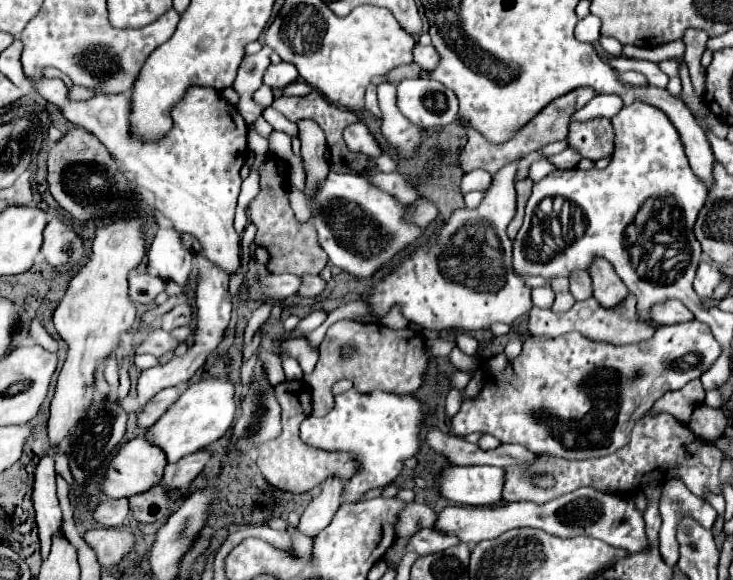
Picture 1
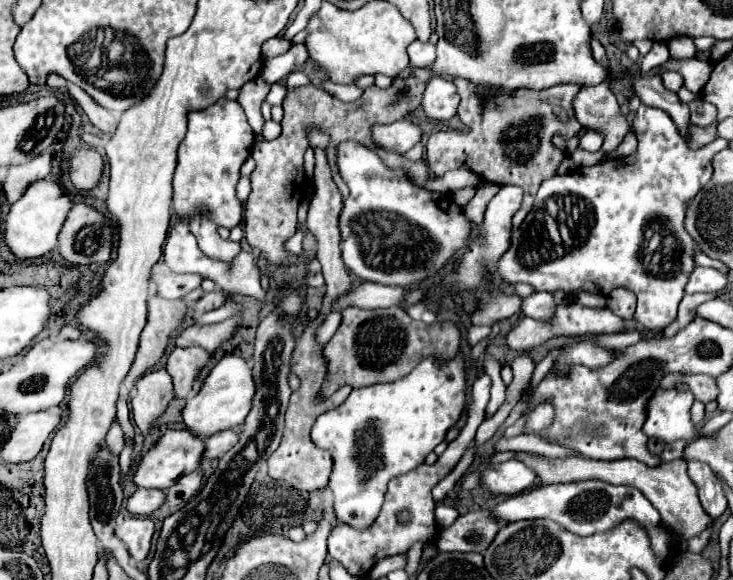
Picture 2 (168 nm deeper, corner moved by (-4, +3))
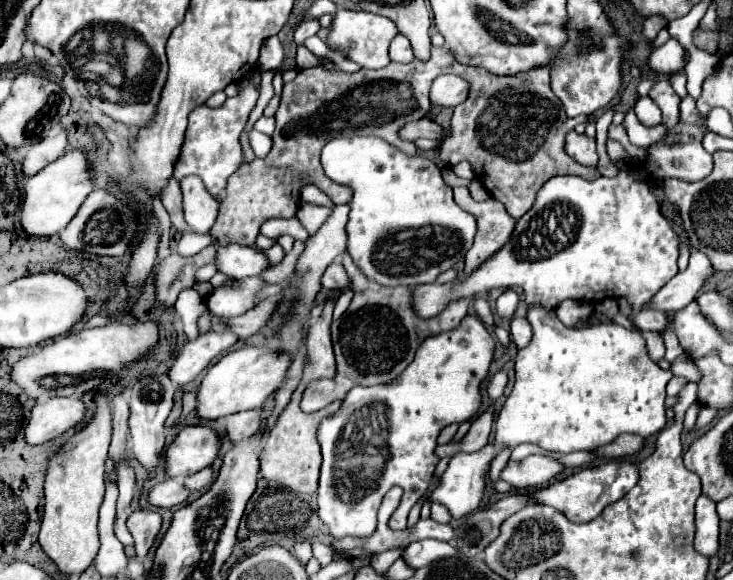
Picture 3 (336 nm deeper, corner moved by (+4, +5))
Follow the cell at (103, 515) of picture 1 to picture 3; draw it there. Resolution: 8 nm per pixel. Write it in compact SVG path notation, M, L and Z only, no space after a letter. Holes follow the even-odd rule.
M173 478L173 480L165 480L157 486L153 486L147 494L147 502L157 508L171 508L171 506L183 504L187 500L187 496L189 496L189 492L183 488L181 480Z

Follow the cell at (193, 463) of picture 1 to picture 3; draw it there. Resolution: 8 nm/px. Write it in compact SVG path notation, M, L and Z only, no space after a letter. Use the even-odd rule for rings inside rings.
M247 410L239 414L231 414L225 418L225 436L231 444L239 440L247 440L259 428L259 410Z

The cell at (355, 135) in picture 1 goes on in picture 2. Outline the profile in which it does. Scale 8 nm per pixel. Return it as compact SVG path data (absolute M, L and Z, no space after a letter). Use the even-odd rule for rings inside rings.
M401 120L387 126L377 126L373 130L373 138L379 146L399 152L399 154L405 154L407 150L411 150L421 140L421 134L423 130L409 120Z

